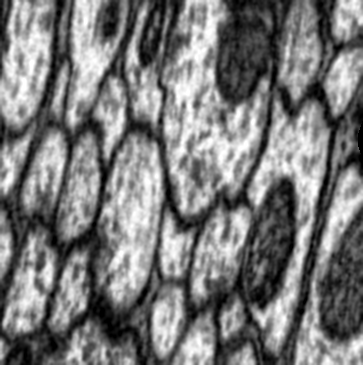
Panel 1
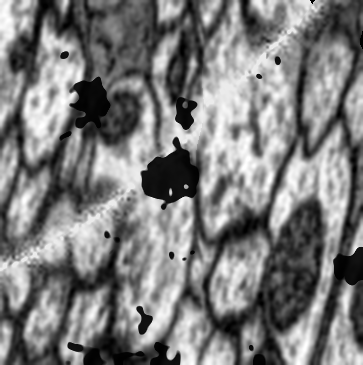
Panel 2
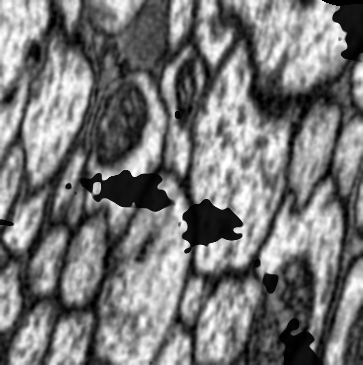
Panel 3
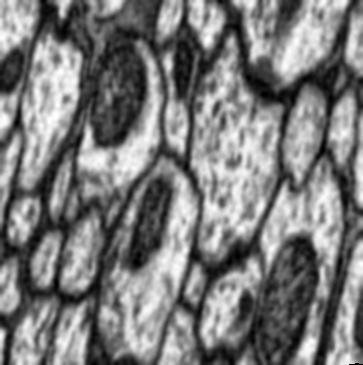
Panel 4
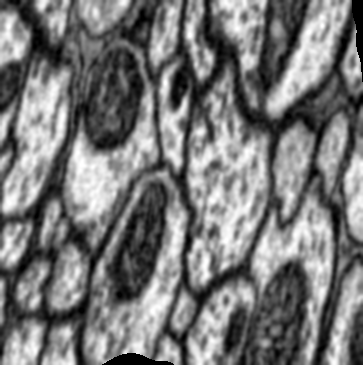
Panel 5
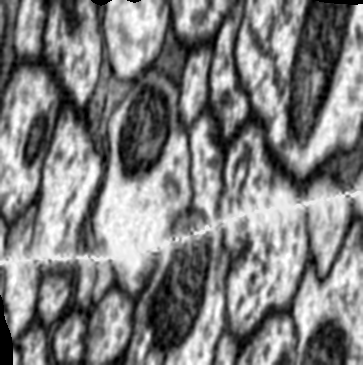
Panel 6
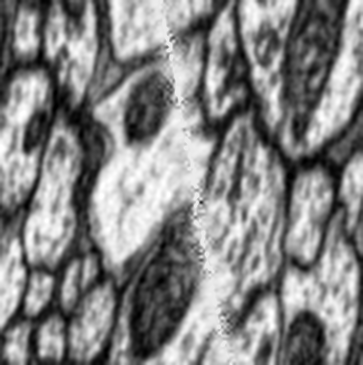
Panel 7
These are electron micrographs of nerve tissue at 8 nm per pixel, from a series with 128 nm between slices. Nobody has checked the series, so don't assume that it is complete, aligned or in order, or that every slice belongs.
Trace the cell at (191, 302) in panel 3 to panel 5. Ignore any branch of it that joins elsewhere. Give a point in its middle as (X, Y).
(185, 309)

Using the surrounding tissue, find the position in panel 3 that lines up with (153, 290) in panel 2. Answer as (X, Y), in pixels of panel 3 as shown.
(141, 299)

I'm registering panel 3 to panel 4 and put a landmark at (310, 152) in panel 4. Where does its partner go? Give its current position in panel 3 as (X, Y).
(314, 191)

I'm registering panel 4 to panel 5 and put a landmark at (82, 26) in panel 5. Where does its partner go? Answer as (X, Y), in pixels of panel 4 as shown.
(90, 20)

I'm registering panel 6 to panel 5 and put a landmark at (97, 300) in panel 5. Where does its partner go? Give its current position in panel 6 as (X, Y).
(136, 334)

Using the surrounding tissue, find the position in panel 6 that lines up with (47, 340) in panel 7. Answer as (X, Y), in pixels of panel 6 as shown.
(66, 358)

